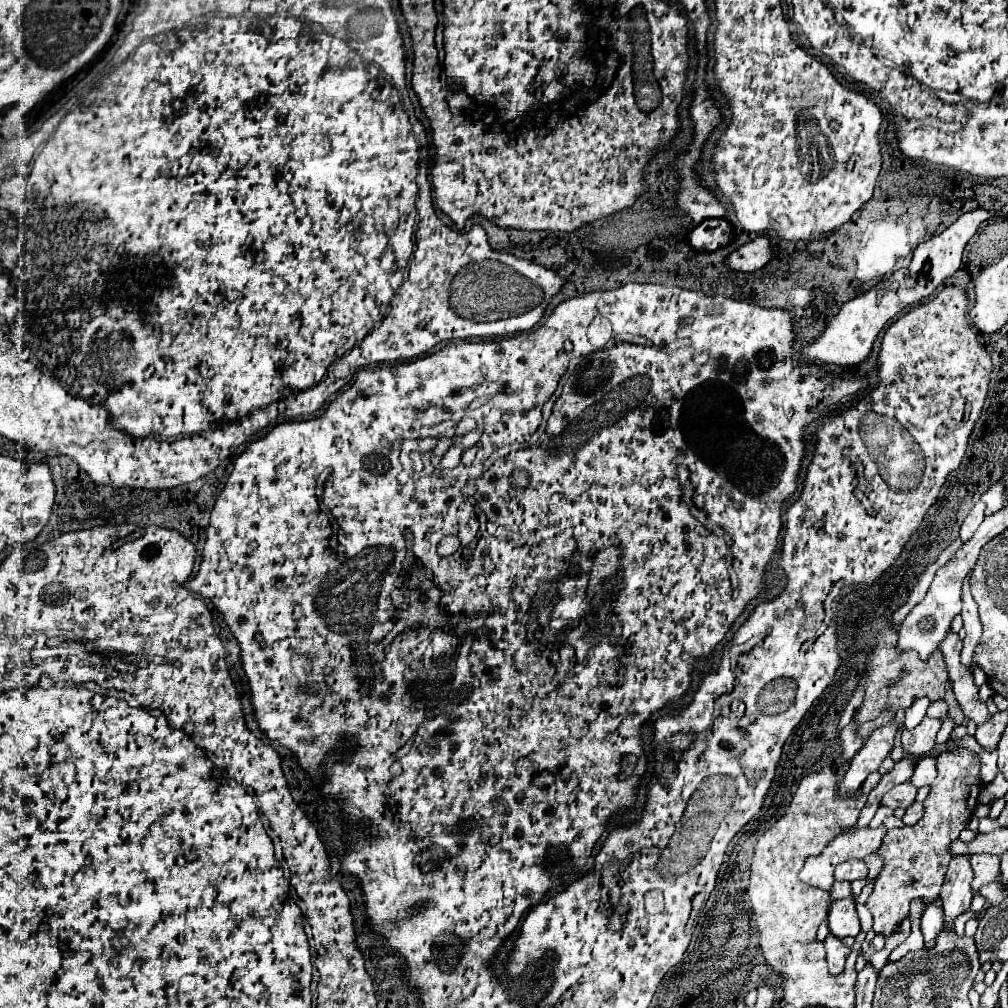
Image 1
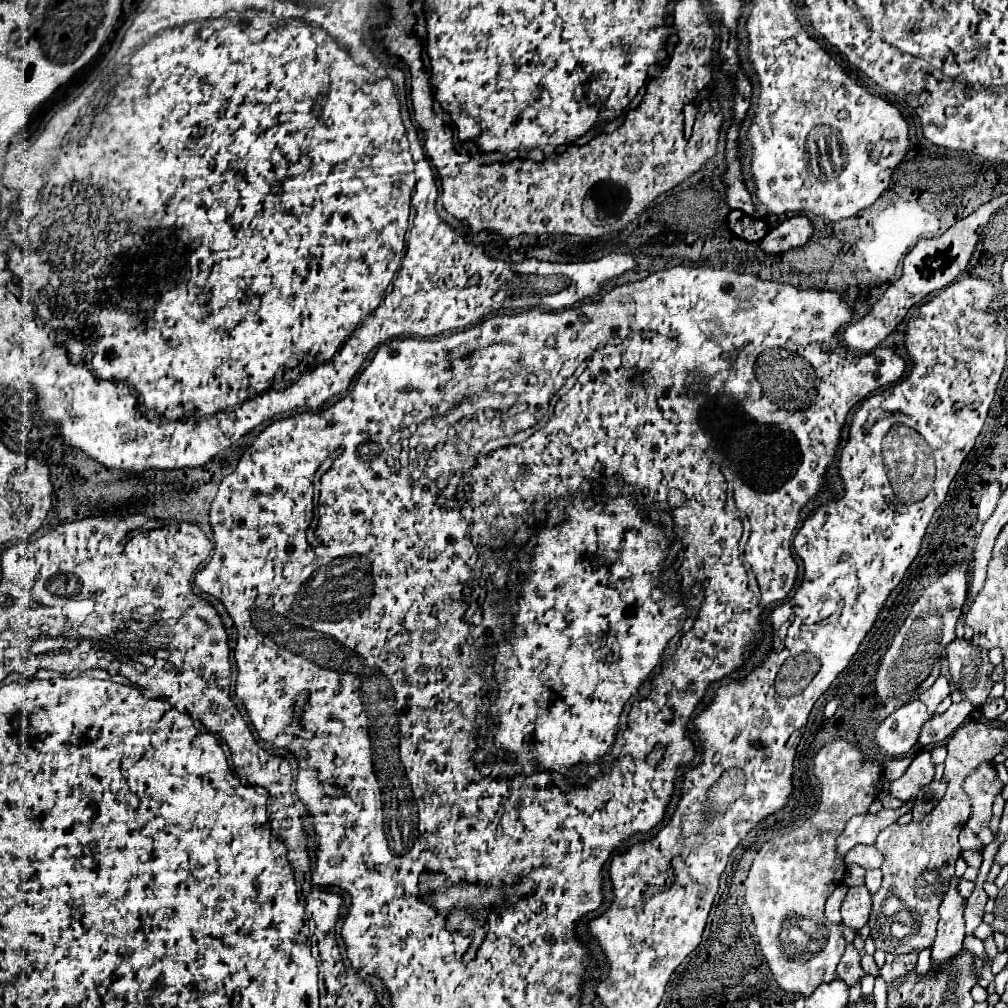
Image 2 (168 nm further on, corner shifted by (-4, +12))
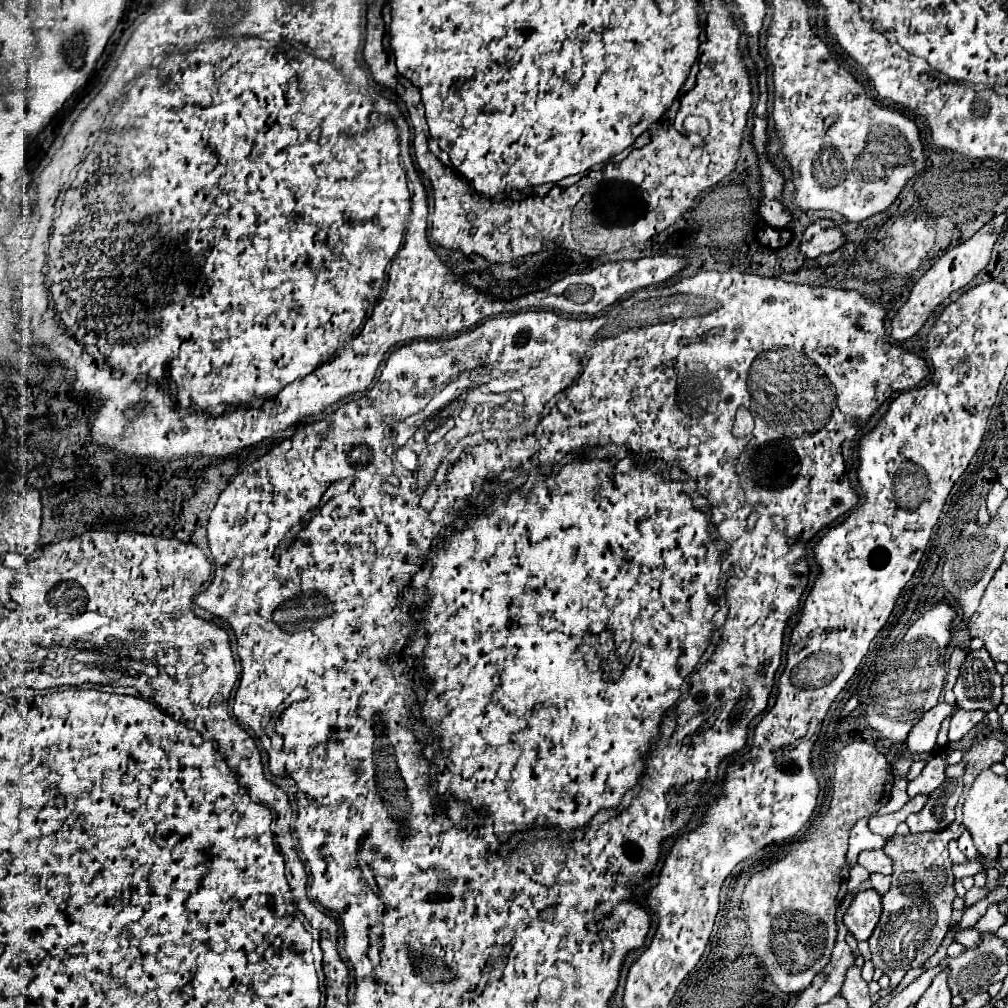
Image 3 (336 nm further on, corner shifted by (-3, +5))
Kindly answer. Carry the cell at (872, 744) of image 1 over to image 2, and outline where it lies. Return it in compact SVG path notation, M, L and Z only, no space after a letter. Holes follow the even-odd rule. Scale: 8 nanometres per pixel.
M918 699L898 707L876 729L876 737L874 737L876 749L882 751L884 755L892 755L892 757L908 753L916 745L920 727L930 717L932 717L932 713L928 713L924 703Z

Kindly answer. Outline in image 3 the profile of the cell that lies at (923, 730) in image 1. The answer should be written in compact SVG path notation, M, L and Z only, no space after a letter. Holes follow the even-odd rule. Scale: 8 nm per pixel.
M957 708L957 712L951 718L951 728L949 728L949 740L961 740L973 726L977 726L981 720L985 718L985 712L975 710L975 712L967 712Z

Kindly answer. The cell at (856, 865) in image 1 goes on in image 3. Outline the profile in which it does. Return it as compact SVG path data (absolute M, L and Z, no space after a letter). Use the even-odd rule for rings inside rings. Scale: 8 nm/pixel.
M869 850L859 854L859 864L867 872L879 872L879 874L891 874L893 872L893 862L883 850Z

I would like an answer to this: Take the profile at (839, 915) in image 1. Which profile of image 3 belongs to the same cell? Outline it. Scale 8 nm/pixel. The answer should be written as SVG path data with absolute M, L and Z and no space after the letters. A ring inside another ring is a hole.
M875 890L859 892L843 916L845 926L857 940L869 940L881 916L881 896Z

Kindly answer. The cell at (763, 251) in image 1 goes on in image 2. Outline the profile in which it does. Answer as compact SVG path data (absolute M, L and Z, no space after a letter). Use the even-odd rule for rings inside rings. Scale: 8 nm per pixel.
M790 217L778 227L770 229L766 237L758 243L764 253L782 253L792 247L804 245L812 235L812 225L806 217Z

